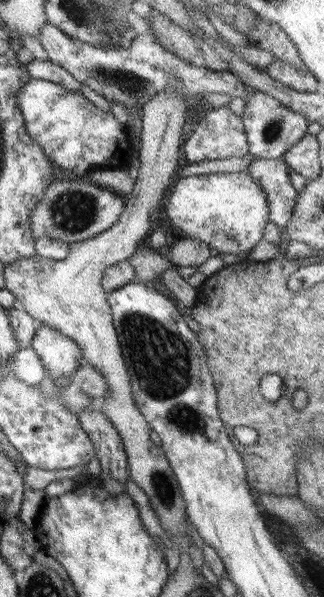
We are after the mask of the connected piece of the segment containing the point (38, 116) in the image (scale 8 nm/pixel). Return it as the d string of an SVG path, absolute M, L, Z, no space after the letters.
M31 78L17 91L17 104L23 112L23 119L30 137L39 143L57 167L68 169L77 177L87 177L90 171L97 168L129 169L131 167L129 162L134 155L134 149L129 140L128 130L119 123L113 112L105 112L97 108L81 92L69 91L56 83Z

